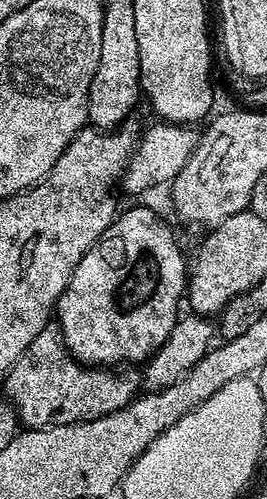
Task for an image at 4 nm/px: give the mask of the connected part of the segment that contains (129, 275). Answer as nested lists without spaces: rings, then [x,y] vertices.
[[[129,209],[126,213],[124,210],[118,212],[117,216],[113,218],[112,223],[107,227],[107,231],[103,231],[103,235],[98,241],[85,252],[83,259],[79,259],[79,263],[73,269],[71,276],[69,276],[69,282],[63,291],[63,295],[57,300],[55,321],[58,321],[56,324],[59,326],[61,340],[65,342],[66,351],[76,361],[81,362],[82,365],[90,367],[117,367],[122,363],[144,363],[153,356],[153,352],[156,349],[163,347],[167,335],[171,335],[171,327],[175,327],[179,316],[177,308],[183,305],[183,298],[186,296],[186,293],[187,257],[185,261],[180,247],[177,246],[176,239],[173,238],[172,231],[149,209]]]

